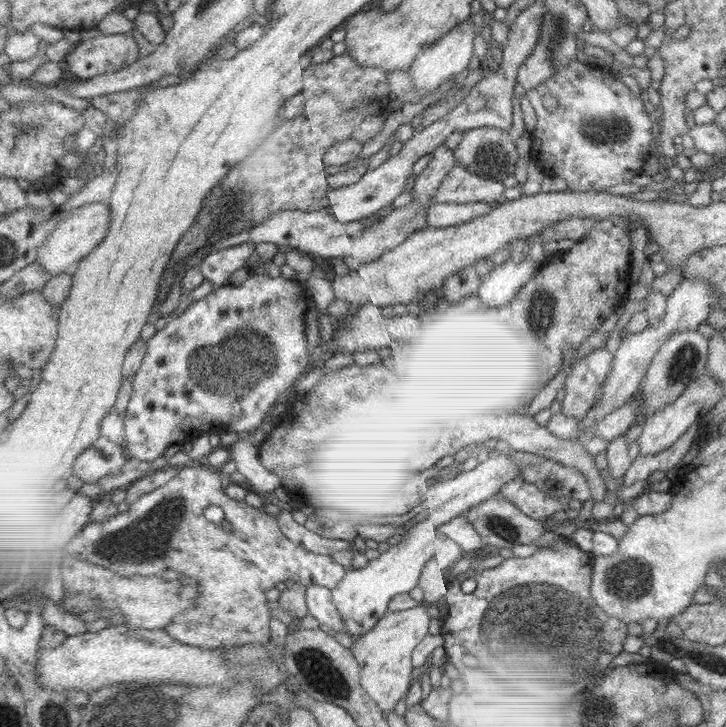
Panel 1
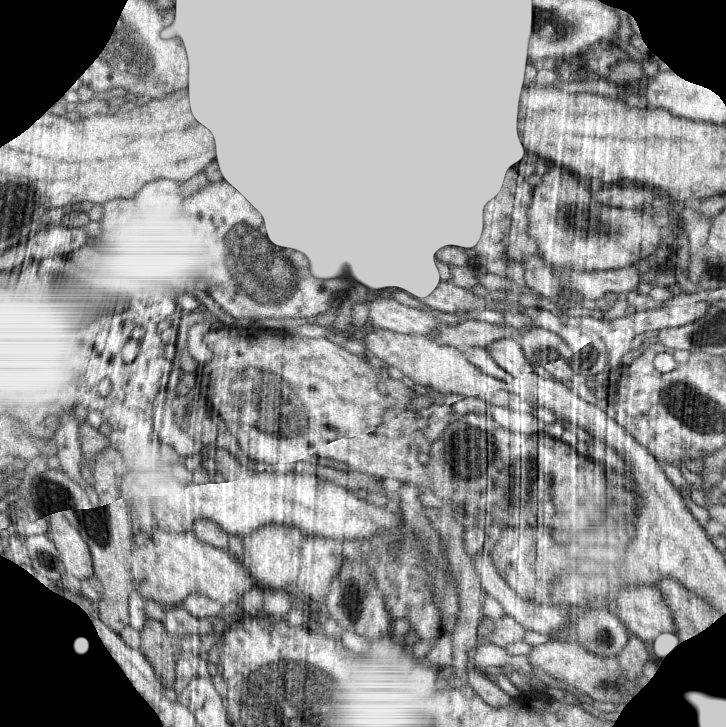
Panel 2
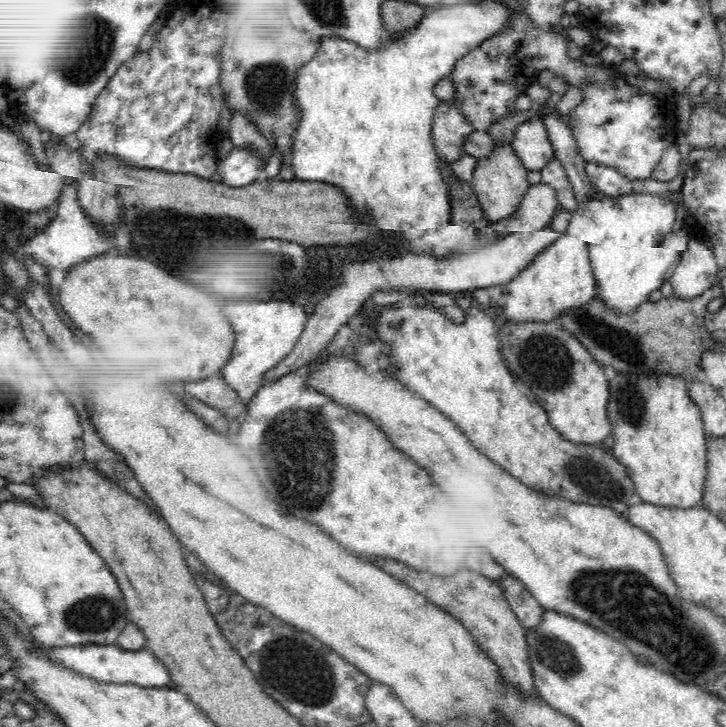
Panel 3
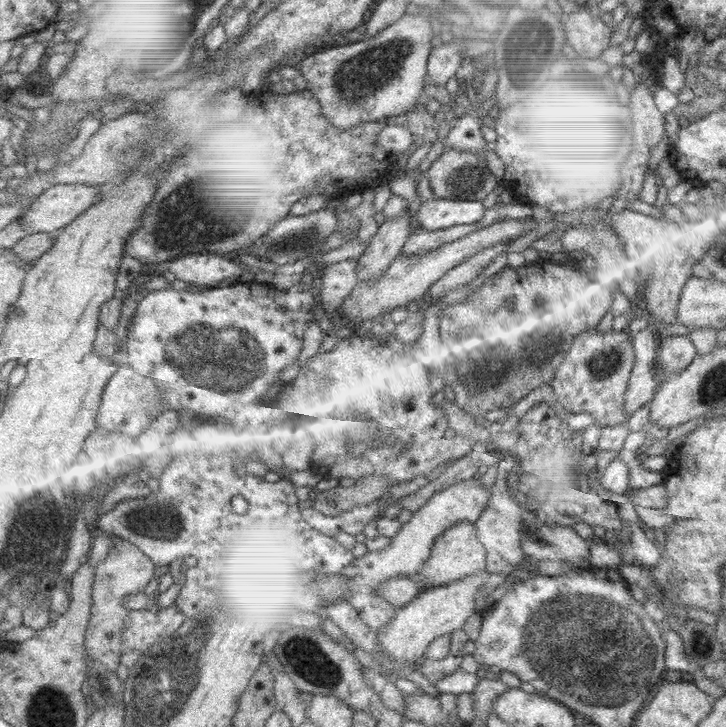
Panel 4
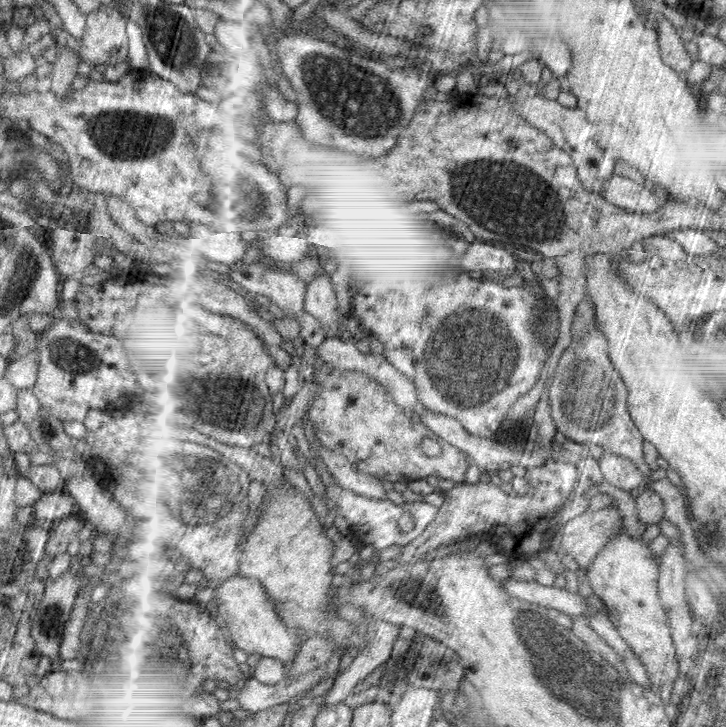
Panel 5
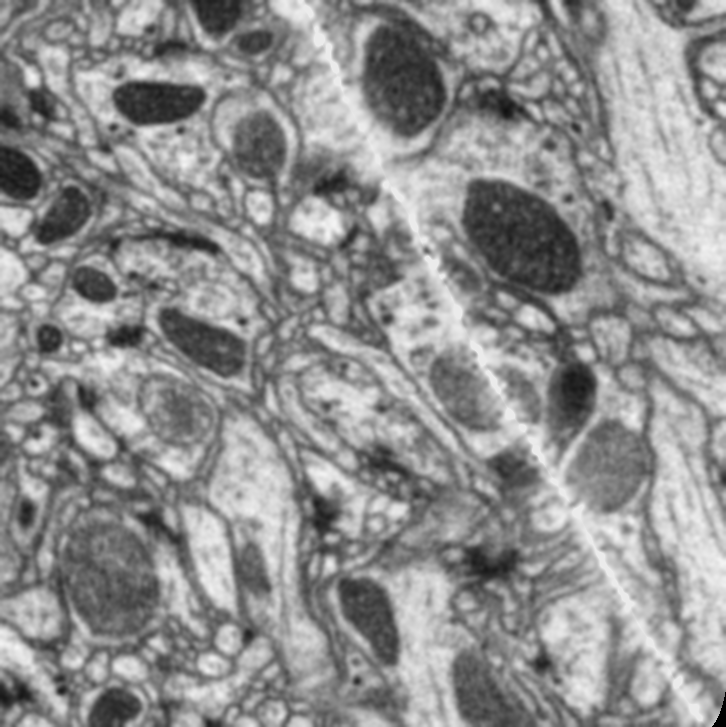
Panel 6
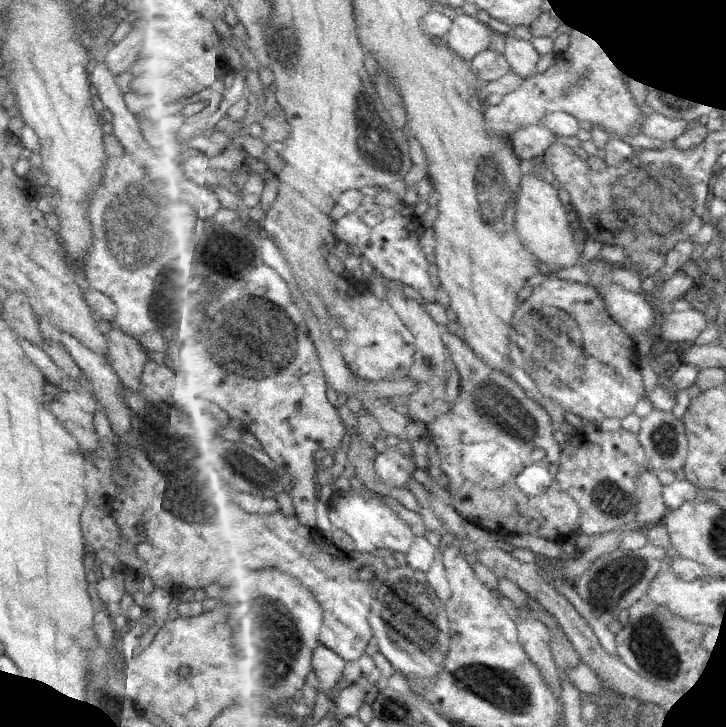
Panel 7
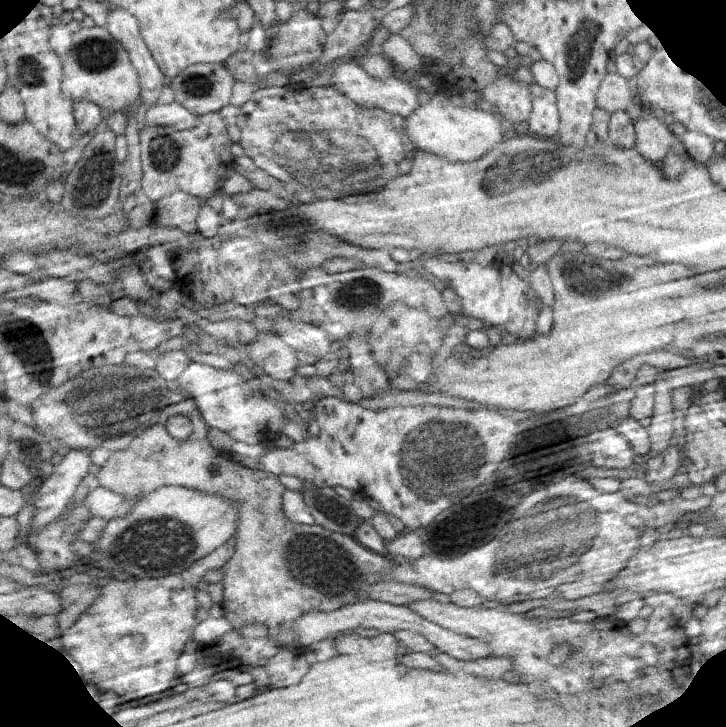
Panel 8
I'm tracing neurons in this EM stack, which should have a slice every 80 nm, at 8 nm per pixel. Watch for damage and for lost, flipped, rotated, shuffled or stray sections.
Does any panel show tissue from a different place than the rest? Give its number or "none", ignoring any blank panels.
3

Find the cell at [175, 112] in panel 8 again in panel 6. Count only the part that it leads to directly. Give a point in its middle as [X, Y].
[53, 276]

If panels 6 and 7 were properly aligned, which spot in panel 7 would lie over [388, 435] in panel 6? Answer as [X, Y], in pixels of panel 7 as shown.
[349, 301]

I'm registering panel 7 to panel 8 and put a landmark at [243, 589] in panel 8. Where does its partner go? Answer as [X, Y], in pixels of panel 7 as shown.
[187, 565]

